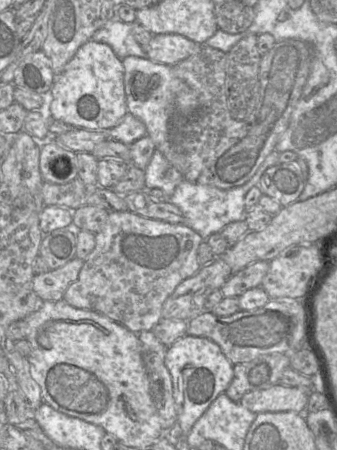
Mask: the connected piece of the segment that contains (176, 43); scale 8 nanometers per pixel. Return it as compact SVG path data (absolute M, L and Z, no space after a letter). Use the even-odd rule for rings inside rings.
M154 34L147 45L141 45L150 60L168 66L196 54L201 45L180 34Z

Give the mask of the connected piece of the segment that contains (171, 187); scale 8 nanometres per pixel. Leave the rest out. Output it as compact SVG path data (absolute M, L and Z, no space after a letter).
M156 149L145 170L145 189L158 188L171 197L176 187L185 179L184 175L175 169L165 156Z

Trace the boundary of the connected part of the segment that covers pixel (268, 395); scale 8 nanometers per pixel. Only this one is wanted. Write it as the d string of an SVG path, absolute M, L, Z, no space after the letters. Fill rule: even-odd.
M276 384L244 394L239 403L256 414L263 412L304 413L309 394L310 390Z

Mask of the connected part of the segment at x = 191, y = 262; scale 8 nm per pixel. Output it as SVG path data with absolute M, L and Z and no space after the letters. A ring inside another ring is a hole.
M129 210L109 212L104 228L96 234L94 250L86 258L78 279L69 285L63 300L73 307L98 312L138 334L151 329L162 319L165 300L176 287L201 268L198 248L203 238L185 224L171 224L135 214Z

